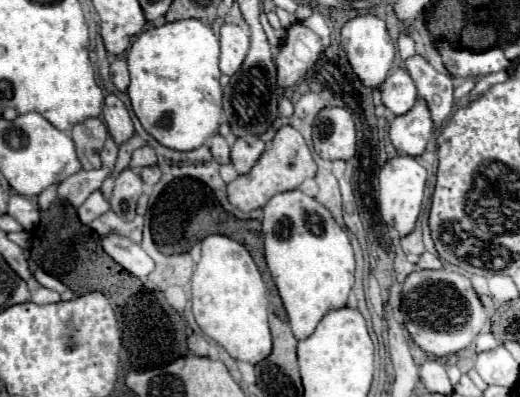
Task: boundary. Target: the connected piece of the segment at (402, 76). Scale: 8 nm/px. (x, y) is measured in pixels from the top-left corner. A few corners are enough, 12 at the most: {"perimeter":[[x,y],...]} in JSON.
{"perimeter":[[402,68],[380,86],[382,104],[394,116],[410,112],[416,84]]}

